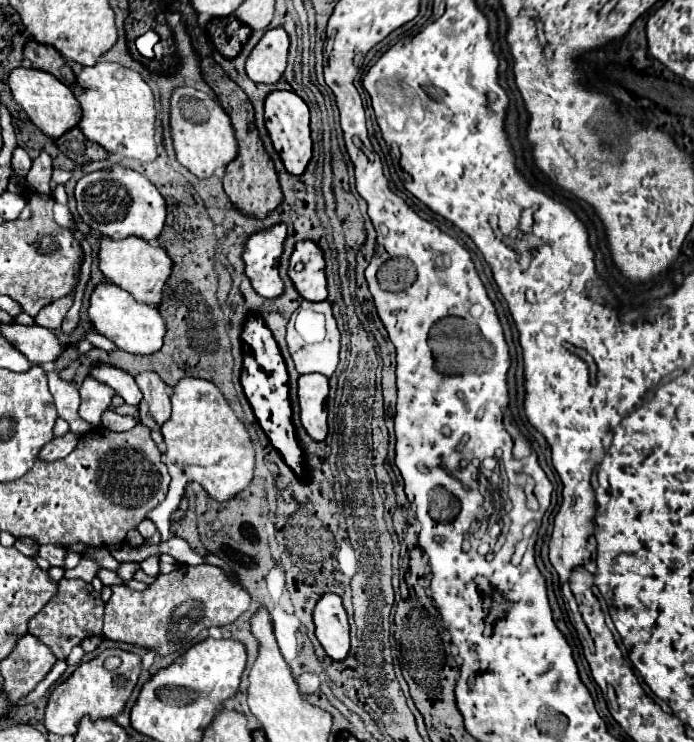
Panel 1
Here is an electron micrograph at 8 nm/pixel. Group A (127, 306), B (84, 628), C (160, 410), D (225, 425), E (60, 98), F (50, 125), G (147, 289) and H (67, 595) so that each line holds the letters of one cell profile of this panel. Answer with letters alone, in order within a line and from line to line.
A
B H
C
D
E F
G

